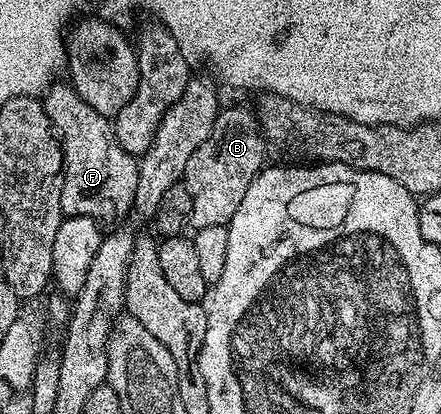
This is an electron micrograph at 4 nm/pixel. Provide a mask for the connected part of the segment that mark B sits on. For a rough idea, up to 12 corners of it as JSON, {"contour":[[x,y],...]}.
{"contour":[[245,106],[220,111],[187,160],[194,231],[228,226],[267,162]]}

